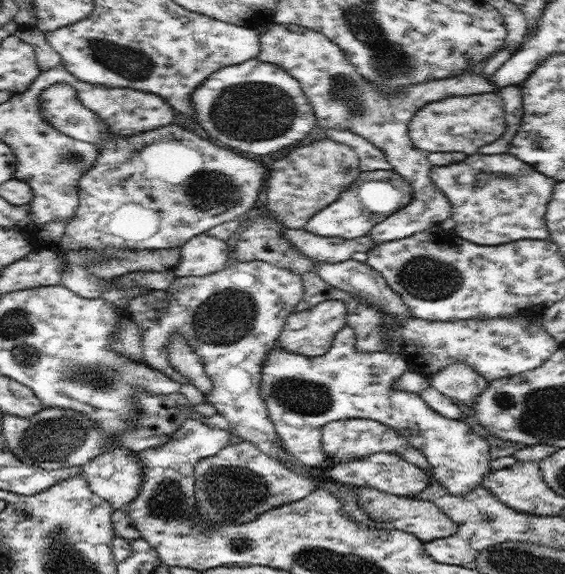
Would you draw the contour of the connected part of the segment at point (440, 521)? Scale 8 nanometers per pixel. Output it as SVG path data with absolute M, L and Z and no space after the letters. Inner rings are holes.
M367 486L355 487L355 491L357 492L357 503L373 520L387 522L390 529L408 531L409 534L414 534L421 539L424 544L435 539L449 538L457 526L430 500L422 501L412 497L399 497Z

